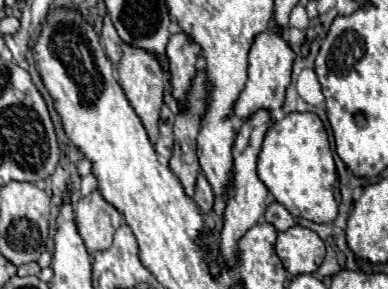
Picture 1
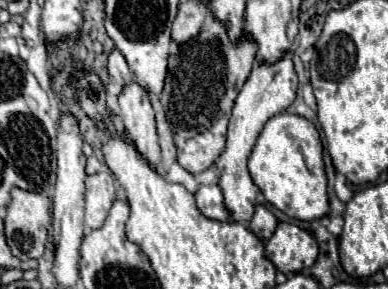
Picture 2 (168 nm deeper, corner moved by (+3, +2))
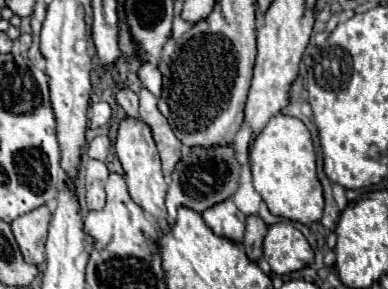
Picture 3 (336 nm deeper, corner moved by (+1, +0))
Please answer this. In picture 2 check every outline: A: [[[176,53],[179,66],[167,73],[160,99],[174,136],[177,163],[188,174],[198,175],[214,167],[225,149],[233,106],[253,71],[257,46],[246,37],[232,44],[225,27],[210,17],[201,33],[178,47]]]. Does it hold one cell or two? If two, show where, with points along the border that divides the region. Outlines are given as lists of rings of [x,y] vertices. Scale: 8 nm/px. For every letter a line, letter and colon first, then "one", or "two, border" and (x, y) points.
A: one

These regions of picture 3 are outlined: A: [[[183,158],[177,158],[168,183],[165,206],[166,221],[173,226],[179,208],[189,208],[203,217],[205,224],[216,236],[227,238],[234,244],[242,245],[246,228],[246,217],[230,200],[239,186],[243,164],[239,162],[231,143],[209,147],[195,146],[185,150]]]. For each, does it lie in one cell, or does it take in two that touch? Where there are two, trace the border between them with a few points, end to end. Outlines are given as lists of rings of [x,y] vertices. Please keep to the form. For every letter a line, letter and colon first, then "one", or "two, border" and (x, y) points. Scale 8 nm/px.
A: two, border (229, 200), (225, 199), (215, 203), (202, 214)

